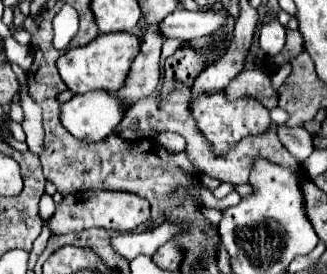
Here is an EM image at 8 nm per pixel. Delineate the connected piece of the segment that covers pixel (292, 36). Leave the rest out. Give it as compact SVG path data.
M286 28L286 37L286 45L283 51L277 57L269 57L271 61L275 61L277 67L283 67L285 61L291 61L303 51L303 37L299 31L291 31L291 29Z

